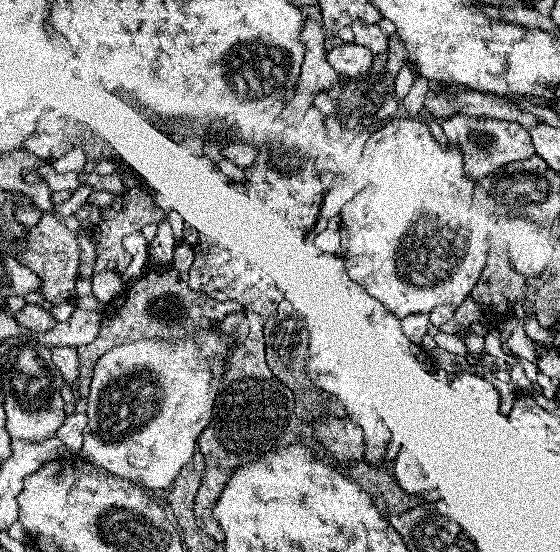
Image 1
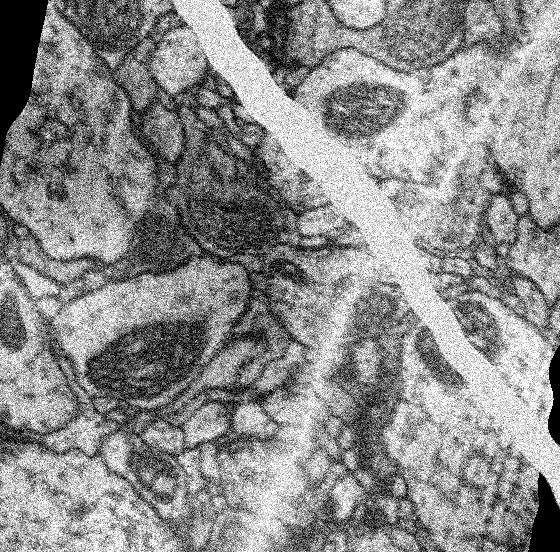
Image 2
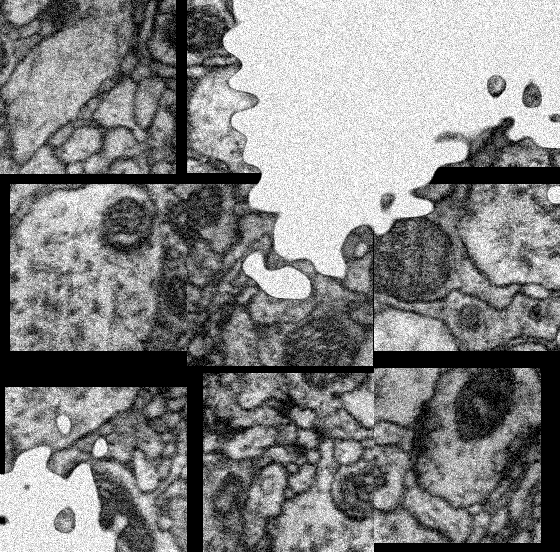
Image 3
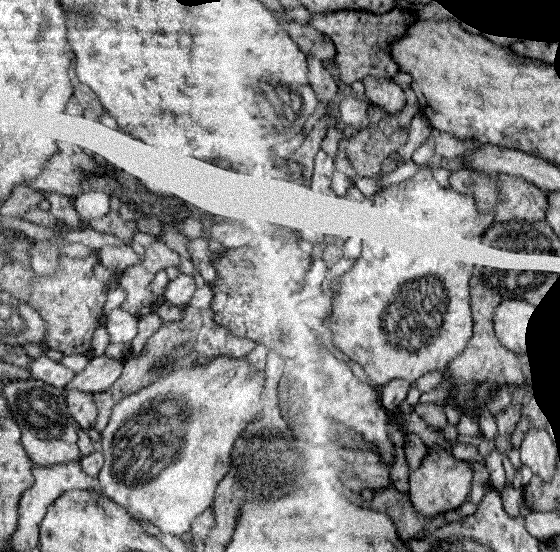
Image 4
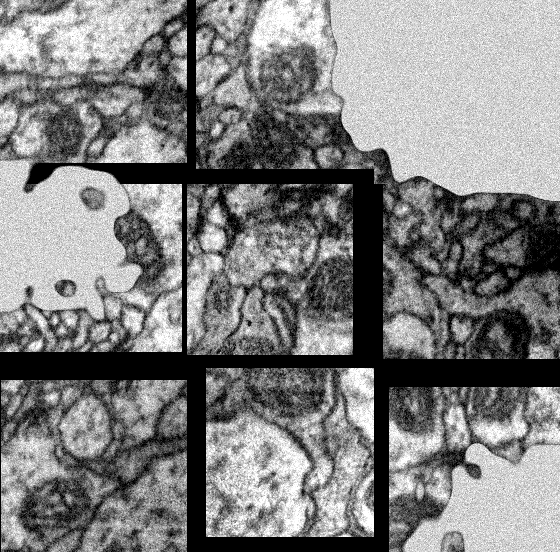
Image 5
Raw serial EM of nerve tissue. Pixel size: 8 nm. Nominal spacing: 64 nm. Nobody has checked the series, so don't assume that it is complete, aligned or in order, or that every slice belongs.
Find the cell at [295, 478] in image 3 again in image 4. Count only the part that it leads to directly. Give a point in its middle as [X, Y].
[52, 373]

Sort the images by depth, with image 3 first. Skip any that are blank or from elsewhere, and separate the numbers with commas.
3, 5, 1, 4, 2

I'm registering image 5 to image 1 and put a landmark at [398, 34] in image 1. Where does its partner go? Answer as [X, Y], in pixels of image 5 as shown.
[151, 38]

